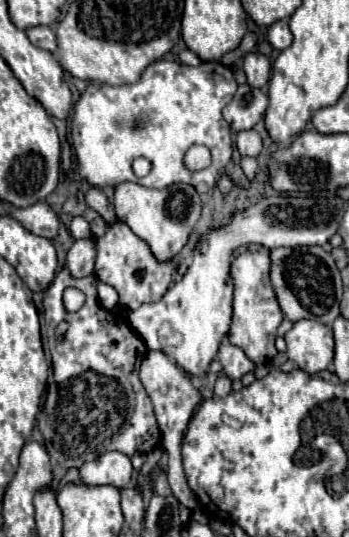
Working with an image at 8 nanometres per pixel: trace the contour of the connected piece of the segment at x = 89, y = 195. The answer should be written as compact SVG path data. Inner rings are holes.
M90 188L86 192L86 204L90 208L94 208L96 212L100 212L102 218L108 218L112 214L112 222L114 222L114 212L110 208L110 202L108 202L108 198L104 196L104 192L100 188Z

